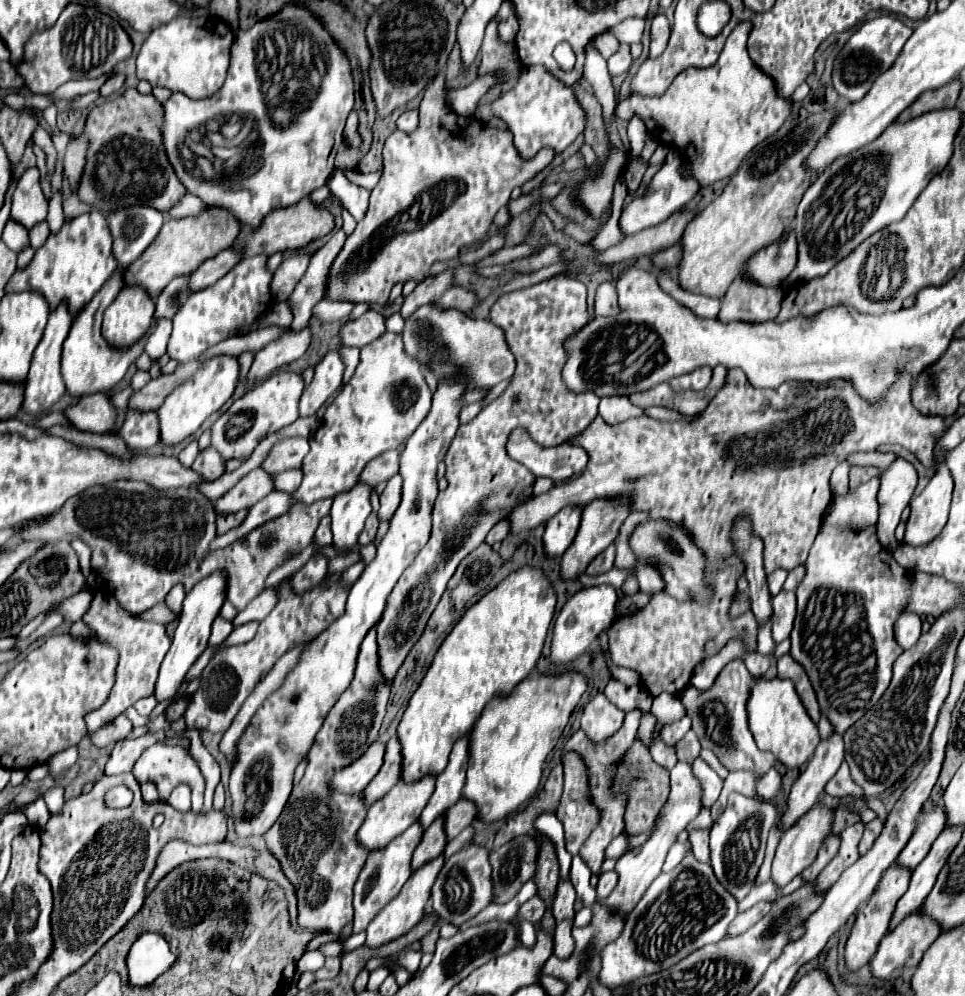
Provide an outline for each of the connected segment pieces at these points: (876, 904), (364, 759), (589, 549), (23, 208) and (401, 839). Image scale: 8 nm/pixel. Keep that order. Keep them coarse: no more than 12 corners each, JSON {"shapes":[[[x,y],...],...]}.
{"shapes":[[[911,871],[883,873],[845,945],[845,965],[859,971],[887,933]],[[375,741],[357,761],[335,769],[331,789],[361,793],[383,763]],[[597,499],[581,513],[561,579],[575,581],[607,549],[629,509]],[[29,167],[13,193],[11,219],[27,229],[47,217],[39,169]],[[415,823],[371,851],[353,888],[351,935],[366,930],[411,877]]]}

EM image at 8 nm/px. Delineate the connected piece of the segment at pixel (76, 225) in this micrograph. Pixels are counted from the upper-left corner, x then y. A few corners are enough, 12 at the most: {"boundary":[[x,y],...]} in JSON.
{"boundary":[[107,217],[65,221],[5,295],[37,291],[73,317],[117,271]]}

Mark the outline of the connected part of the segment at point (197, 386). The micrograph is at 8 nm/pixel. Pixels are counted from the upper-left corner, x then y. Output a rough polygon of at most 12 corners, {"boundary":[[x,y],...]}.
{"boundary":[[219,355],[155,411],[159,441],[191,437],[231,397],[237,357]]}

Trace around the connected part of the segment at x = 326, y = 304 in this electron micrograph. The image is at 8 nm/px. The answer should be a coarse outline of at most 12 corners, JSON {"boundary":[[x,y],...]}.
{"boundary":[[319,301],[313,317],[319,321],[347,319],[353,303]]}

